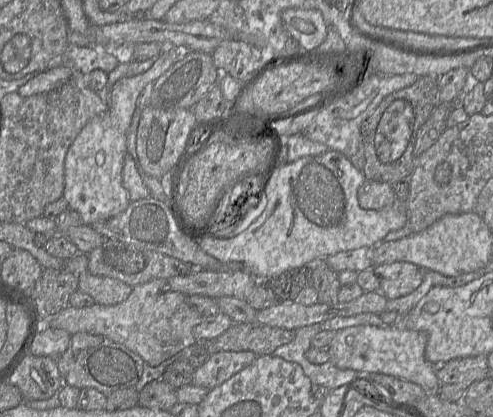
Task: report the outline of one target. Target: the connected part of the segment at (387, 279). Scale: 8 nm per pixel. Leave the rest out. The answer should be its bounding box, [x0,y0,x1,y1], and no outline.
[373,262,424,299]

